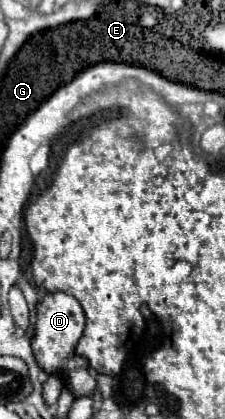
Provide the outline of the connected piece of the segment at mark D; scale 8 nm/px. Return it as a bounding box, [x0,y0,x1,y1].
[31,291,97,397]

